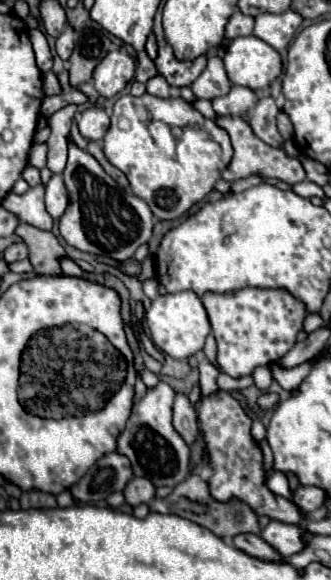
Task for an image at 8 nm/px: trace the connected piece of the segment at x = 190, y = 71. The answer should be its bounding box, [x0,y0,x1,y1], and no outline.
[153,44,207,88]

